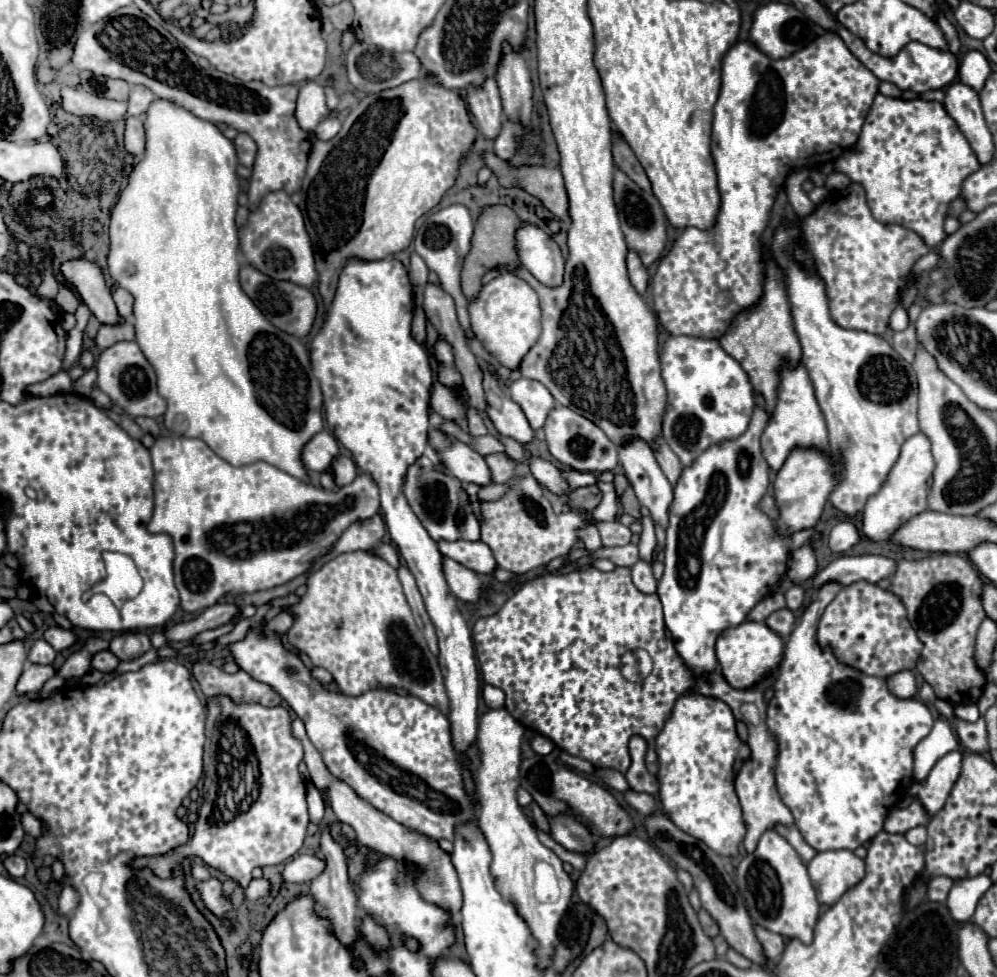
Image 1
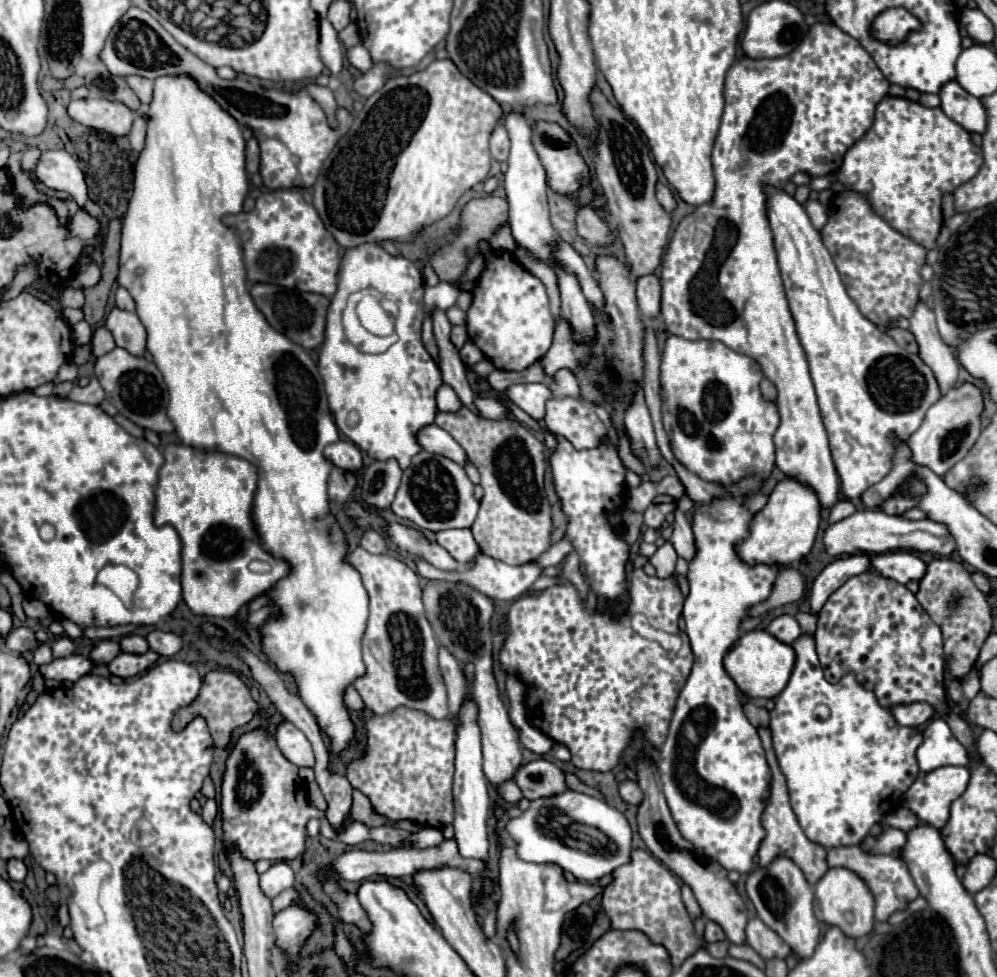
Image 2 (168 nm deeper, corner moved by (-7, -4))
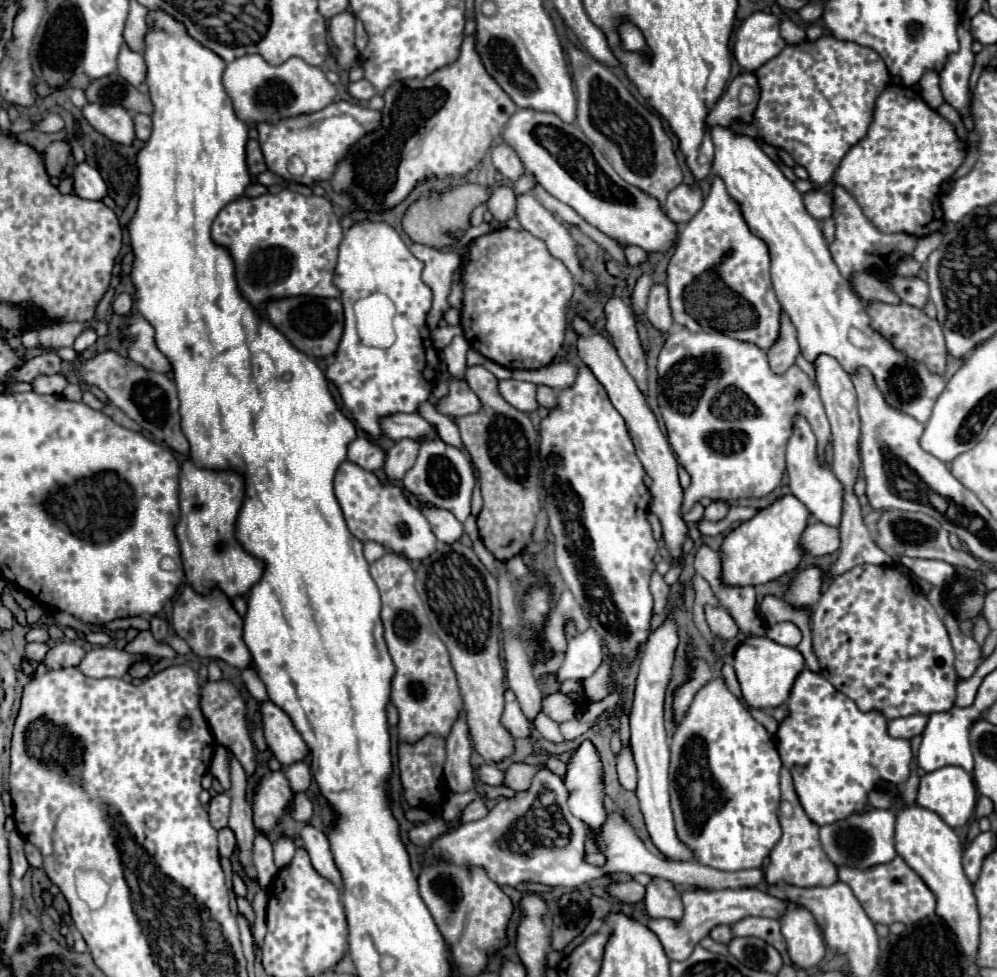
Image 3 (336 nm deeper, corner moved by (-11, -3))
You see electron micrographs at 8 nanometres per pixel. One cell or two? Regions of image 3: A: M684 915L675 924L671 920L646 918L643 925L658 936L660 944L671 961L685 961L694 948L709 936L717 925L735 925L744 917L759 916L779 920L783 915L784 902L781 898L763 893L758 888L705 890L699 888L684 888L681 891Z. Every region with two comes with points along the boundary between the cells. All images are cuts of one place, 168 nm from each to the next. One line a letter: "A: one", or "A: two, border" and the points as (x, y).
A: one

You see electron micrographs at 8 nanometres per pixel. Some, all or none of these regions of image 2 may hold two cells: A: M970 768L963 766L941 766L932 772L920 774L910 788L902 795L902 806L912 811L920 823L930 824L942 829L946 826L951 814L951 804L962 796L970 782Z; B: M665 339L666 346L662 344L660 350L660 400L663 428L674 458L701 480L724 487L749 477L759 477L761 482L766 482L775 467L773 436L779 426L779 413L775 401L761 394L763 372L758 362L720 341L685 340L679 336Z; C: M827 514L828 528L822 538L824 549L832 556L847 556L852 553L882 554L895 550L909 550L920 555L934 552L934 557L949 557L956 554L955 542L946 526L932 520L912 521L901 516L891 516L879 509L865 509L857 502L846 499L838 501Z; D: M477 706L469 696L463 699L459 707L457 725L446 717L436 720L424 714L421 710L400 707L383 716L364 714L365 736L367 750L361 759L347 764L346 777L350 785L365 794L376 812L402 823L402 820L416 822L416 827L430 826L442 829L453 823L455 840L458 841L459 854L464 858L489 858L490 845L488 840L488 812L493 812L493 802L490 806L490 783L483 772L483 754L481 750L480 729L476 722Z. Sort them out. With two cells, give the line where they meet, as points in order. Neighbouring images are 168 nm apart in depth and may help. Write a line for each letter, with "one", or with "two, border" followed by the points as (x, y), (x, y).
A: one
B: one
C: two, border (859, 507), (846, 517), (829, 523)
D: two, border (456, 726), (454, 770), (452, 775), (453, 822)

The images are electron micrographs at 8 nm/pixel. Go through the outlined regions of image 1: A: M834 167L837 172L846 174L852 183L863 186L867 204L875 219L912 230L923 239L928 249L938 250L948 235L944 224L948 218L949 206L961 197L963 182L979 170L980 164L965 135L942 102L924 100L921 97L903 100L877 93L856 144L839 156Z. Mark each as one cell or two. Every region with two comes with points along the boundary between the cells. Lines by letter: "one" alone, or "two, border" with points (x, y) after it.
A: one

